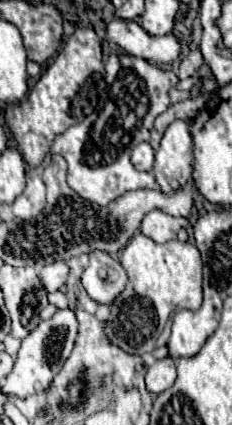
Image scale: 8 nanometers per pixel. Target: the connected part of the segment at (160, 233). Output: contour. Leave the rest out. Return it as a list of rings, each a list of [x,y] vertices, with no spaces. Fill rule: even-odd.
[[[151,211],[141,223],[141,233],[157,243],[165,243],[177,237],[177,231],[181,229],[181,221],[177,217],[171,217],[161,211]]]

